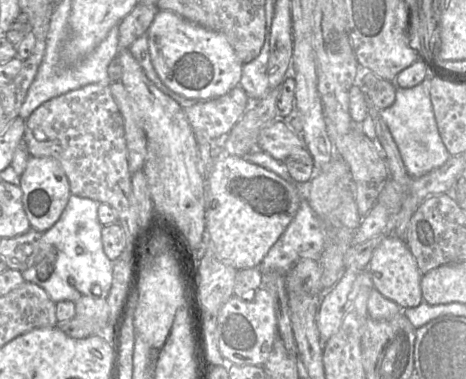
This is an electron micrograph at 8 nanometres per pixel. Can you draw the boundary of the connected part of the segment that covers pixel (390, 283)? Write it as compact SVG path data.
M394 235L382 240L373 251L367 270L370 273L374 288L401 309L417 307L423 301L420 288L422 274L405 240Z

